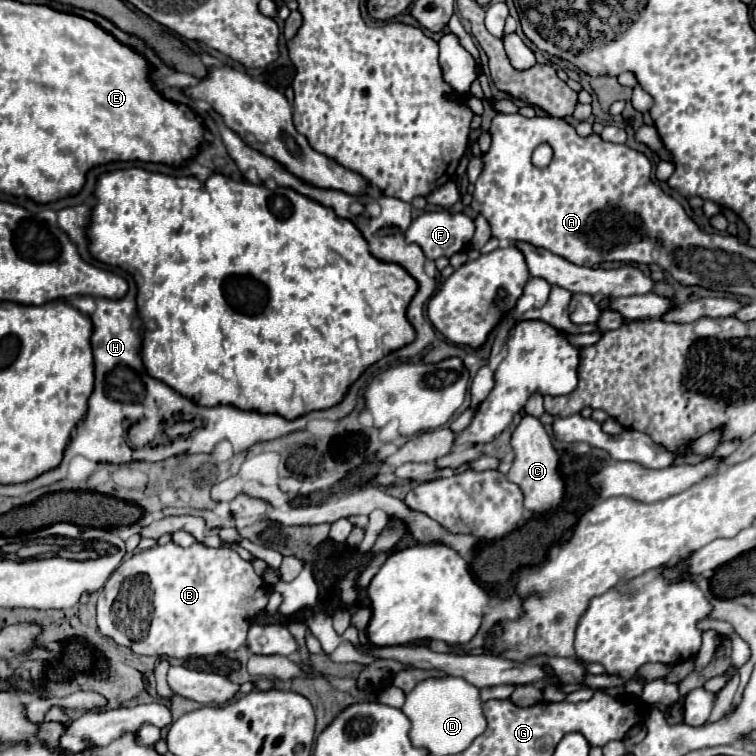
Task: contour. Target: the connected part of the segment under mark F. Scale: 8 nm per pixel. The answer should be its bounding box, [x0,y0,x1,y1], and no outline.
[406,210,474,258]

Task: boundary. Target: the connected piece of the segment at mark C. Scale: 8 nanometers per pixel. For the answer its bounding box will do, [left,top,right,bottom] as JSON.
[506,414,564,512]

